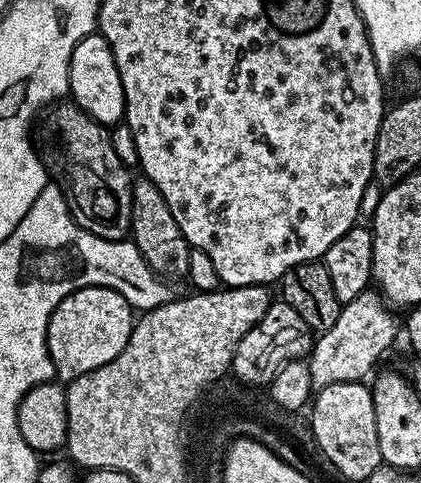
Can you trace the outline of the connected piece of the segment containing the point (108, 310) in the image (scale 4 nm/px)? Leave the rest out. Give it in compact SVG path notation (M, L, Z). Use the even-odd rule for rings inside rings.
M101 285L77 288L60 302L48 319L48 354L58 379L68 382L111 363L130 340L134 323L135 310L118 291Z

